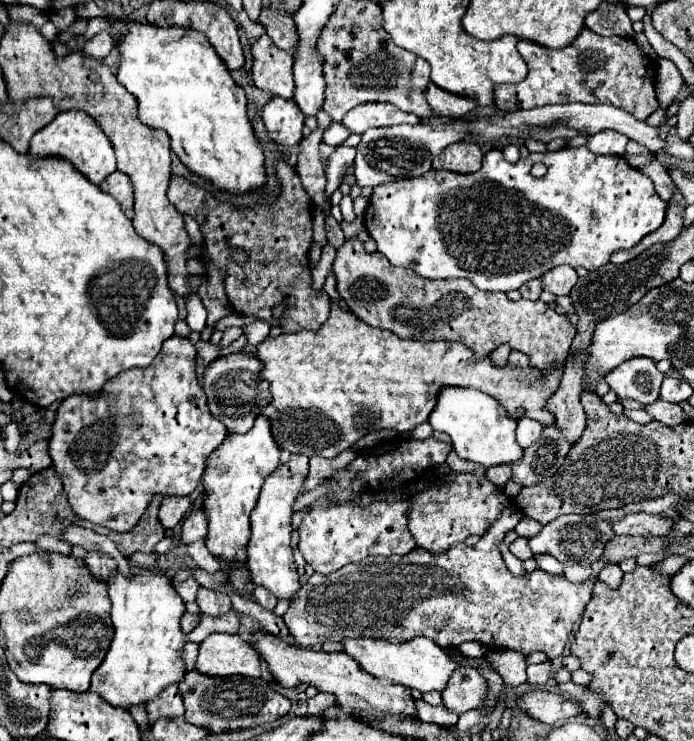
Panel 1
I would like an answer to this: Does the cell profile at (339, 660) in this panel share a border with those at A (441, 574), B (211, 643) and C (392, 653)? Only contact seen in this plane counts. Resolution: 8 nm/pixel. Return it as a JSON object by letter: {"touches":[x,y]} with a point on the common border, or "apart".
{"A":{"touches":[302,647]},"B":{"touches":[256,649]},"C":{"touches":[371,673]}}

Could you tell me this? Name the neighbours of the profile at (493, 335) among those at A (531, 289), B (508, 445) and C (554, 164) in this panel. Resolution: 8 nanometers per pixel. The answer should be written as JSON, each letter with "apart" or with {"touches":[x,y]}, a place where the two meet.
{"A":{"touches":[530,299]},"B":"apart","C":{"touches":[438,278]}}

